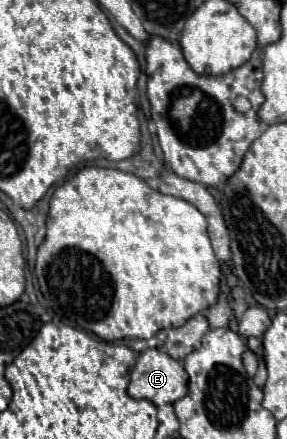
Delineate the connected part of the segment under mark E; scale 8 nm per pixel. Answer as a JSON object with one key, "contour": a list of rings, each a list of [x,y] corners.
{"contour":[[[147,348],[139,354],[131,370],[129,396],[151,400],[155,406],[165,406],[181,400],[187,394],[187,372],[179,360],[173,360],[159,348]]]}

